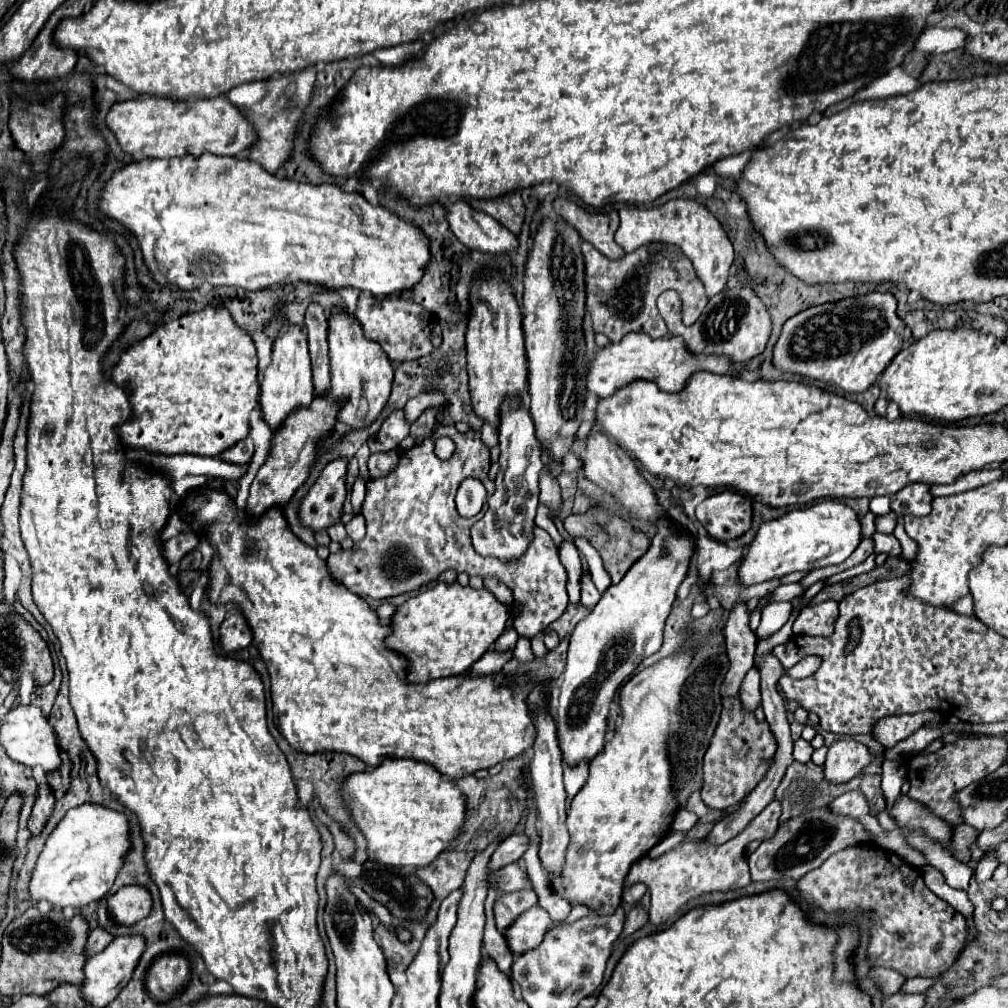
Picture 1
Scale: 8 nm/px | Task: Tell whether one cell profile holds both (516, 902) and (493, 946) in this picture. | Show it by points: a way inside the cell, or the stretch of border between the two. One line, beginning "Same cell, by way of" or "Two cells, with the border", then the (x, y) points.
Two cells, with the border (496, 901), (496, 904), (494, 905), (496, 929), (498, 929), (498, 931), (500, 931), (500, 933), (503, 936), (505, 936)

